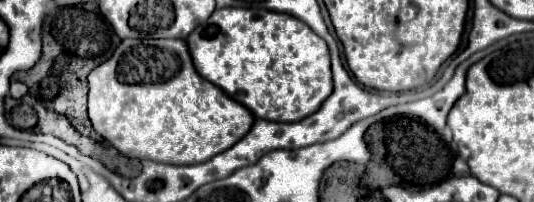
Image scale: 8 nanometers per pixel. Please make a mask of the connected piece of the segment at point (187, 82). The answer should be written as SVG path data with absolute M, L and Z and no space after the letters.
M123 40L113 56L99 64L88 78L88 116L99 136L109 140L123 156L149 158L163 164L199 164L237 144L253 126L255 116L205 80L193 68L185 40Z

